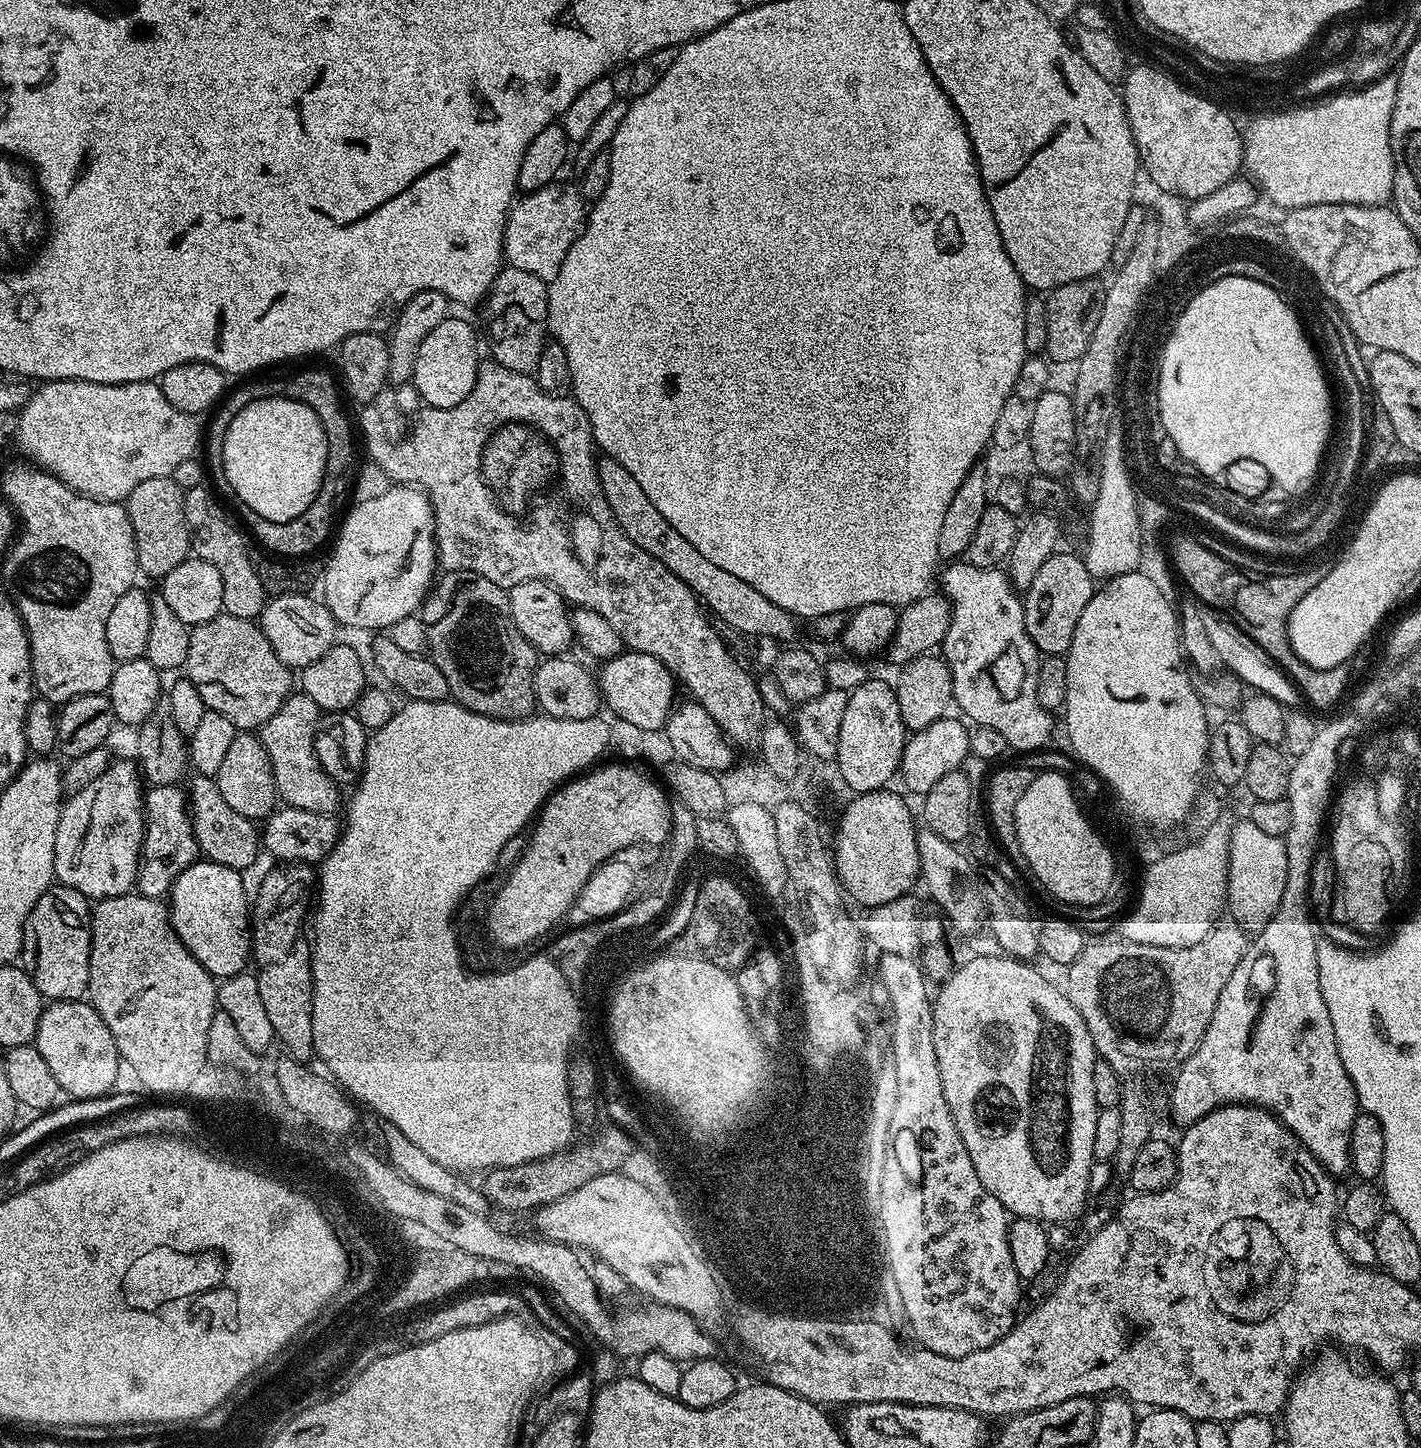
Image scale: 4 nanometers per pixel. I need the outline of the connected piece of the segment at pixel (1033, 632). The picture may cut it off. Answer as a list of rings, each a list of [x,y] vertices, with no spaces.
[[[1057,550],[1046,558],[1022,596],[1026,630],[1037,652],[1044,656],[1064,656],[1067,653],[1074,630],[1078,630],[1078,618],[1082,618],[1082,610],[1086,610],[1093,591],[1094,578],[1079,555],[1071,556]]]

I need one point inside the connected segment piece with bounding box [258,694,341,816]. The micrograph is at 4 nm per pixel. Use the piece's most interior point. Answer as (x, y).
(289, 736)

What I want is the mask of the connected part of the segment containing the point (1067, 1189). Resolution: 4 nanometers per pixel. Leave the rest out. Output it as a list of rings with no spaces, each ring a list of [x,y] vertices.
[[[976,956],[964,965],[957,967],[951,976],[939,985],[940,993],[935,993],[932,1002],[932,1021],[934,1022],[934,1054],[938,1058],[938,1074],[942,1078],[942,1094],[946,1094],[946,1106],[950,1106],[950,1114],[958,1126],[958,1134],[962,1134],[962,1142],[966,1146],[966,1154],[970,1154],[970,1162],[974,1162],[974,1170],[978,1178],[982,1178],[982,1186],[1002,1202],[1002,1206],[1013,1217],[1025,1220],[1039,1220],[1045,1225],[1072,1222],[1075,1216],[1083,1217],[1084,1203],[1090,1199],[1088,1183],[1090,1170],[1096,1160],[1094,1154],[1094,1126],[1098,1111],[1094,1092],[1094,1066],[1098,1059],[1096,1047],[1090,1038],[1090,1030],[1086,1030],[1086,1022],[1082,1022],[1082,1014],[1074,1010],[1067,991],[1056,984],[1051,984],[1031,963],[1013,960],[1010,956]]]

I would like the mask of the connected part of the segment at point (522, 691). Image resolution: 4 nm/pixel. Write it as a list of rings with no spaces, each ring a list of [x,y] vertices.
[[[445,576],[441,590],[456,593],[452,605],[427,625],[426,648],[438,670],[446,674],[451,699],[495,720],[522,720],[533,715],[537,707],[534,674],[538,653],[512,621],[506,589],[481,576]]]

